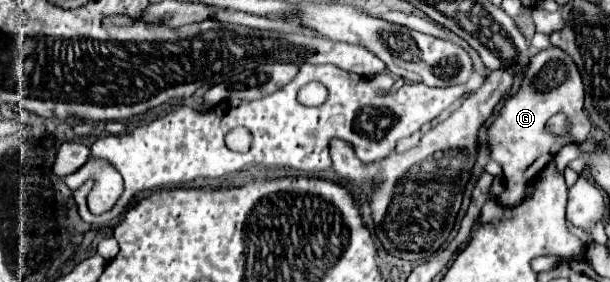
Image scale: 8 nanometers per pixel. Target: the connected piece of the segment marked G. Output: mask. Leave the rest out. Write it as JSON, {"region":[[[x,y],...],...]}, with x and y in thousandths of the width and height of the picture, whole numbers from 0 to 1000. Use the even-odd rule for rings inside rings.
{"region":[[[900,170],[890,184],[880,184],[857,270],[854,298],[844,326],[825,348],[825,383],[818,383],[818,411],[798,447],[798,489],[802,489],[802,553],[821,582],[825,624],[828,624],[828,674],[818,695],[818,709],[828,730],[851,723],[857,709],[861,667],[884,624],[884,603],[897,589],[910,560],[910,546],[933,504],[952,504],[969,468],[969,426],[959,404],[956,383],[959,319],[952,270],[946,255],[946,234],[926,184],[916,170]],[[910,404],[930,411],[930,475],[913,482],[900,461],[897,433]],[[874,589],[874,610],[864,610]]]}

